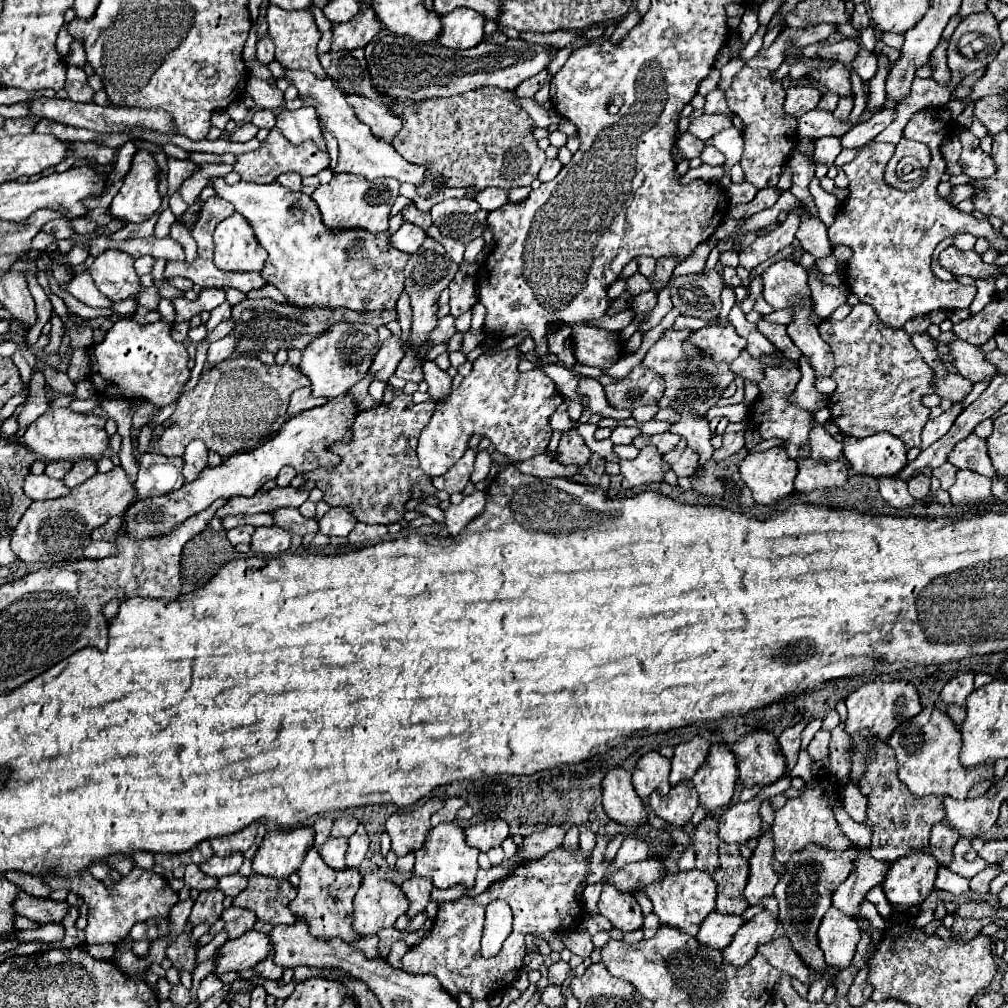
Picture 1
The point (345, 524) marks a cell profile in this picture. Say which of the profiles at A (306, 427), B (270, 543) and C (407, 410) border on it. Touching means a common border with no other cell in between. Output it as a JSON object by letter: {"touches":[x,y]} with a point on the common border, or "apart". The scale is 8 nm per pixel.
{"A":"apart","B":"apart","C":{"touches":[348,508]}}

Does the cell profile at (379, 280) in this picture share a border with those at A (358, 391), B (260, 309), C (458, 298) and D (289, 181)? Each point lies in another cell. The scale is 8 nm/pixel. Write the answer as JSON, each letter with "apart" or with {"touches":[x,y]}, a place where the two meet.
{"A":"apart","B":{"touches":[319,307]},"C":"apart","D":{"touches":[287,187]}}

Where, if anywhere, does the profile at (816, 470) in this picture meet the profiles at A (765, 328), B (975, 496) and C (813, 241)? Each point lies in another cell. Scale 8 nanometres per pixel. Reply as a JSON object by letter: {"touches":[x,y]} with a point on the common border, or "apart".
{"A":"apart","B":"apart","C":"apart"}

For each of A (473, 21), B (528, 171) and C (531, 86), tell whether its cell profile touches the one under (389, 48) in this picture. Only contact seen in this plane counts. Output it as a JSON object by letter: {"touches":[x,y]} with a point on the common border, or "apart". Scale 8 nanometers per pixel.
{"A":{"touches":[457,49]},"B":{"touches":[469,90]},"C":{"touches":[528,78]}}

